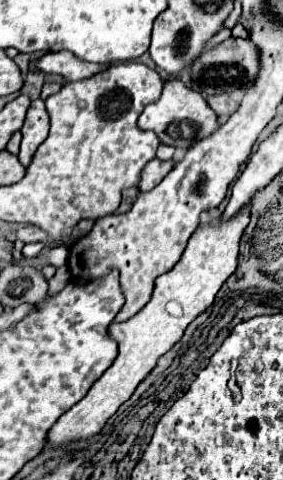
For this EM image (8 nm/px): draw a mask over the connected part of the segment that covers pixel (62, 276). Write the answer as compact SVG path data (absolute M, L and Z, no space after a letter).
M67 265L57 269L54 277L48 280L48 293L50 295L60 292L66 284L71 280L71 276L68 272L71 272Z

